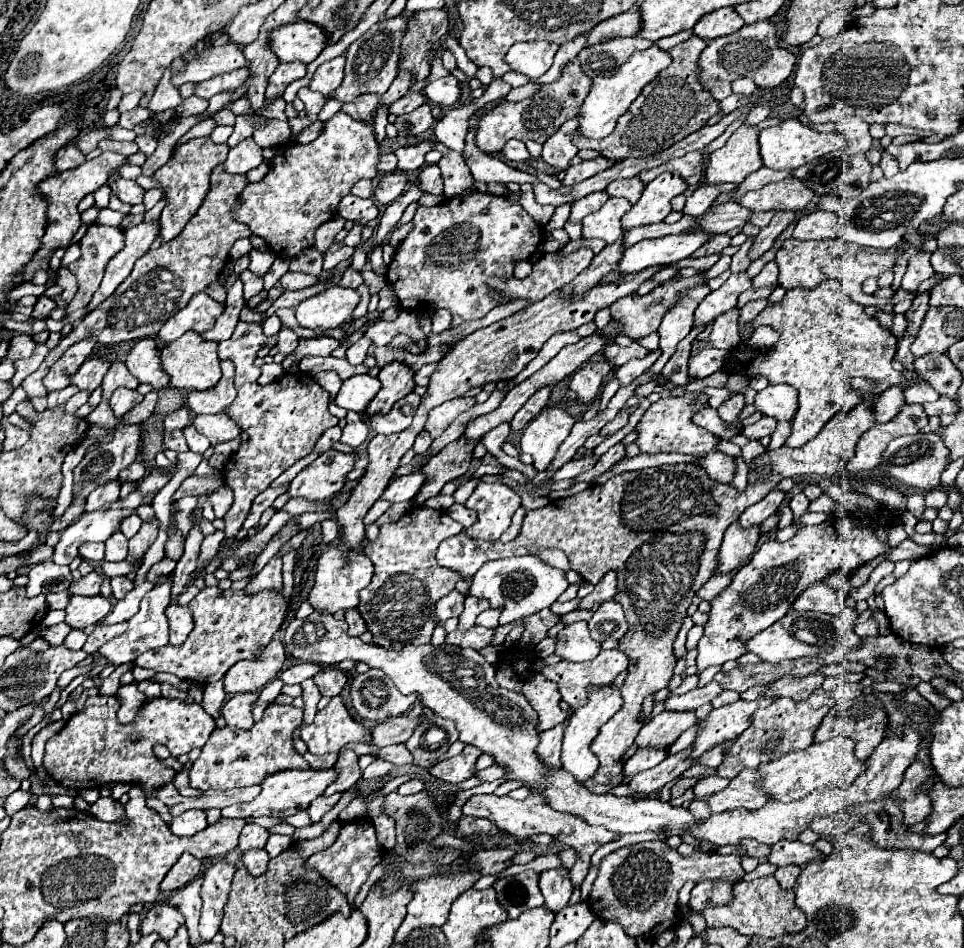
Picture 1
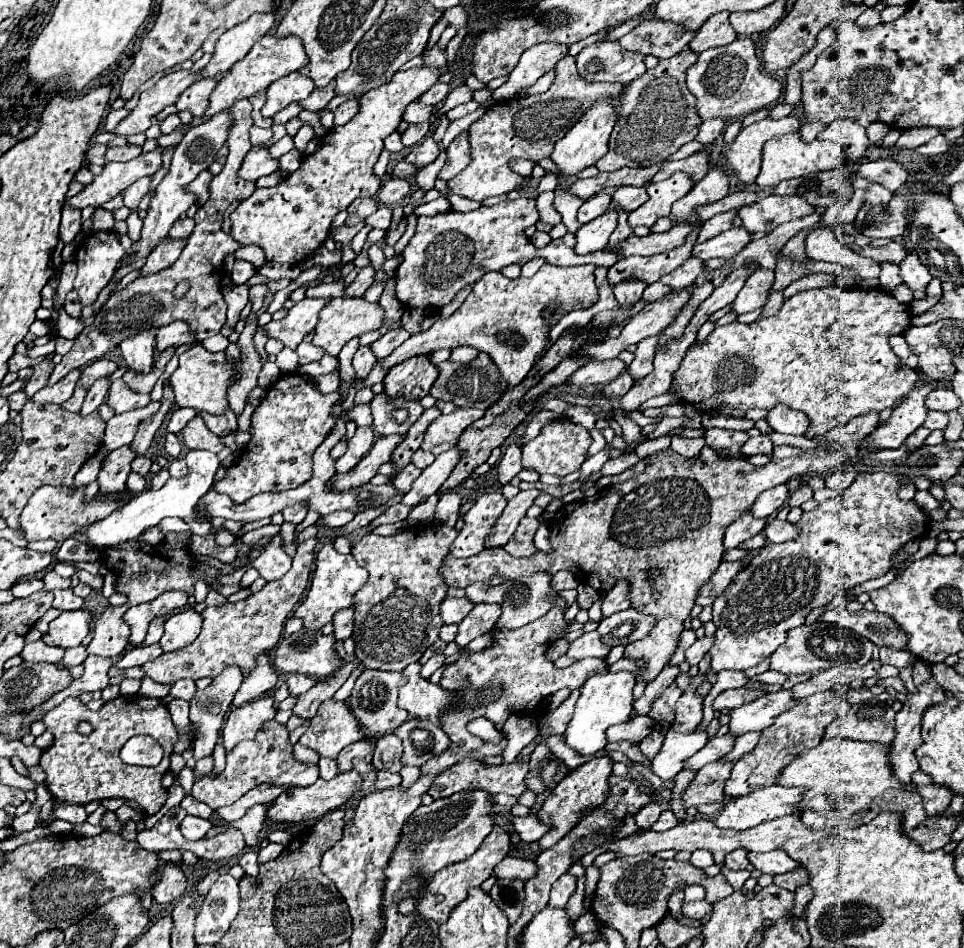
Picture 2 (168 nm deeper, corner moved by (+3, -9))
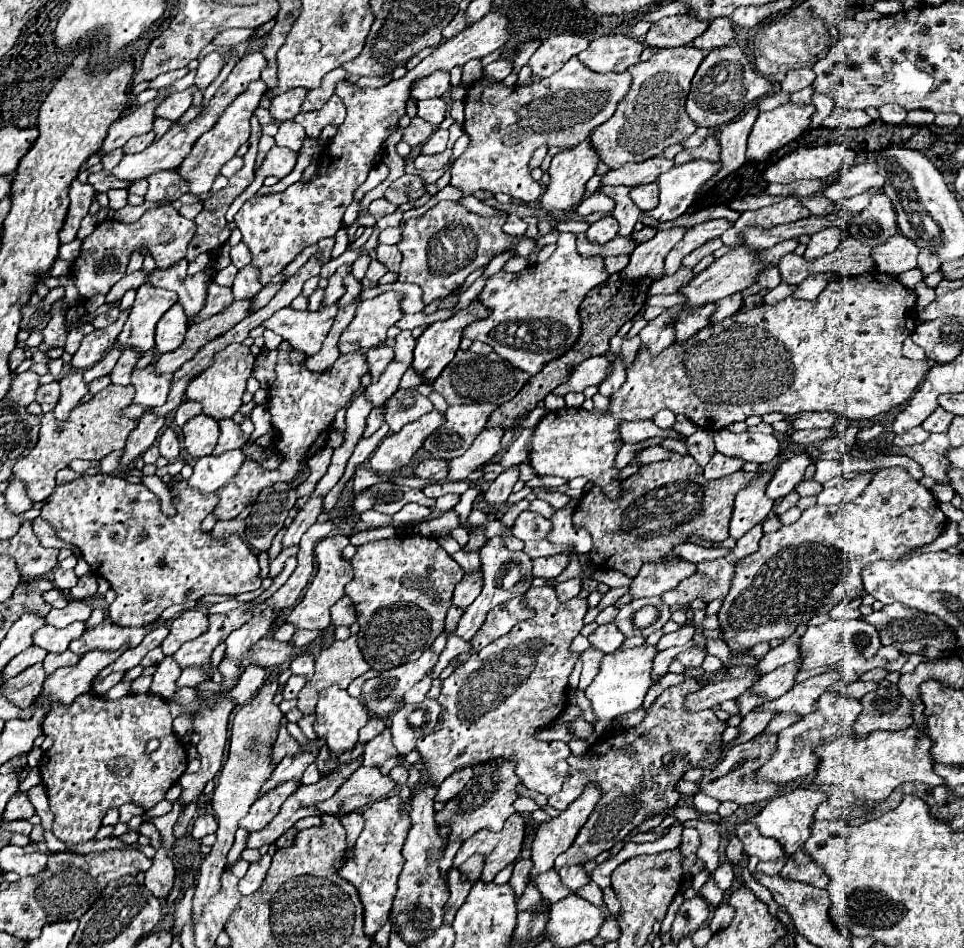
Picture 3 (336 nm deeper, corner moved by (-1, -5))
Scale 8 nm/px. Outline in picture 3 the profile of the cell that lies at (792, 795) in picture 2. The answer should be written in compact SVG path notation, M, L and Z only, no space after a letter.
M795 789L795 791L785 791L785 795L779 795L779 797L773 797L771 801L765 803L765 807L751 819L753 825L759 827L759 833L765 835L765 837L775 837L783 851L787 855L795 853L801 849L801 845L807 841L807 837L811 835L811 823L813 823L813 813L817 809L817 805L821 801L827 799L827 793L821 791L821 789Z

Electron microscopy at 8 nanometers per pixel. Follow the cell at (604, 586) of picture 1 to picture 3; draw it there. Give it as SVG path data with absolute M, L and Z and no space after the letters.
M677 559L677 561L667 561L663 565L655 563L645 563L637 577L629 585L629 595L633 599L641 597L659 597L665 591L675 589L685 577L695 573L695 563Z

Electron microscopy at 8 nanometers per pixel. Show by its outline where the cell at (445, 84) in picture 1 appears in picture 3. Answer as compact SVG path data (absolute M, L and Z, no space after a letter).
M435 71L429 77L419 79L413 89L411 97L415 99L433 99L433 97L443 97L449 91L449 73L445 71Z

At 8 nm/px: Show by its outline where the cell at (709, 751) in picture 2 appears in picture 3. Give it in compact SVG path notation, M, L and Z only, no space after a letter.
M763 711L763 713L747 713L747 715L741 719L737 739L733 739L729 745L743 743L743 741L751 741L751 739L757 737L759 733L763 733L763 729L767 727L767 723L769 723L771 719L773 719L771 711Z

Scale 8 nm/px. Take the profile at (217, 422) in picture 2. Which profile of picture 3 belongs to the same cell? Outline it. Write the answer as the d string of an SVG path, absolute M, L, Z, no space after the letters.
M223 419L223 421L217 421L217 423L219 423L219 429L221 429L221 437L219 437L219 443L213 449L213 453L241 449L243 443L249 439L233 419Z

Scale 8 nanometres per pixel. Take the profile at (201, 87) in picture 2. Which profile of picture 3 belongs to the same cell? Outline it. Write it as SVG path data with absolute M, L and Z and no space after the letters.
M191 85L187 87L185 91L179 91L179 93L171 93L155 111L157 117L167 117L171 121L177 121L189 107L191 107L191 99L193 99L193 93L199 91L199 87Z

